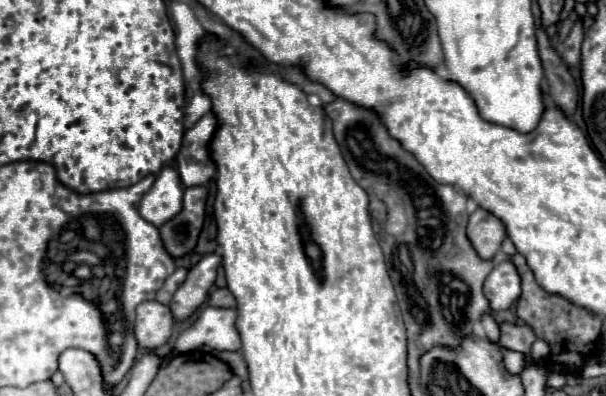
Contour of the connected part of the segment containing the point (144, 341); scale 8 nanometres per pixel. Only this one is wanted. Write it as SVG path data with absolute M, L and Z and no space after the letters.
M147 300L137 306L137 322L135 322L135 338L141 348L155 350L165 344L171 336L173 314L169 306Z

